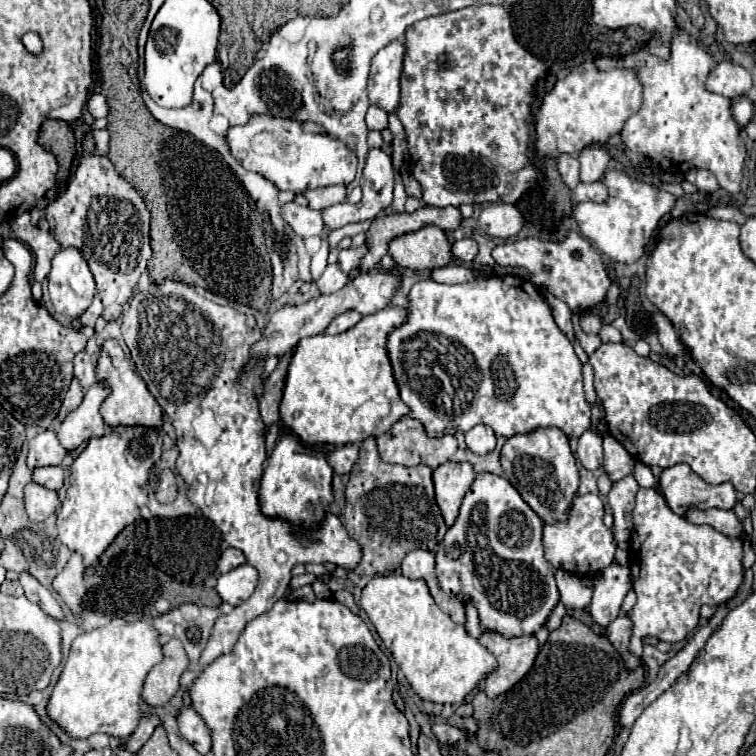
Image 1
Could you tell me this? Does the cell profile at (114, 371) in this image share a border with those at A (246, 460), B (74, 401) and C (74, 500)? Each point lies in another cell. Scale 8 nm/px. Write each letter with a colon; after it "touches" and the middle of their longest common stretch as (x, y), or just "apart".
A: touches (150, 393)
B: apart
C: touches (133, 426)

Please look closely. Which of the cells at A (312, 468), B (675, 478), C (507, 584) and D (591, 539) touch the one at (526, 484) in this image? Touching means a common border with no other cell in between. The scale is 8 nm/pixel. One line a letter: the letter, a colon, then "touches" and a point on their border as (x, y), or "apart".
A: apart
B: apart
C: touches (522, 497)
D: touches (566, 513)

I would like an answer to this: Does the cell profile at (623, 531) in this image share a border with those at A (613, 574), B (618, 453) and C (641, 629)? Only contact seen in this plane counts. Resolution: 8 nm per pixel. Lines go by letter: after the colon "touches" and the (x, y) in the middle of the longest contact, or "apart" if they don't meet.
A: apart
B: touches (622, 477)
C: touches (631, 515)

